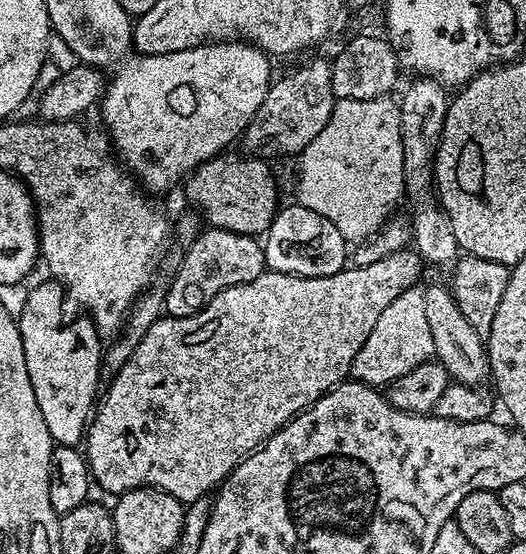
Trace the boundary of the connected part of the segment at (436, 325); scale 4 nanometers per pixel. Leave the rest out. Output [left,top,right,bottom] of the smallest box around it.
[424,286,489,386]

